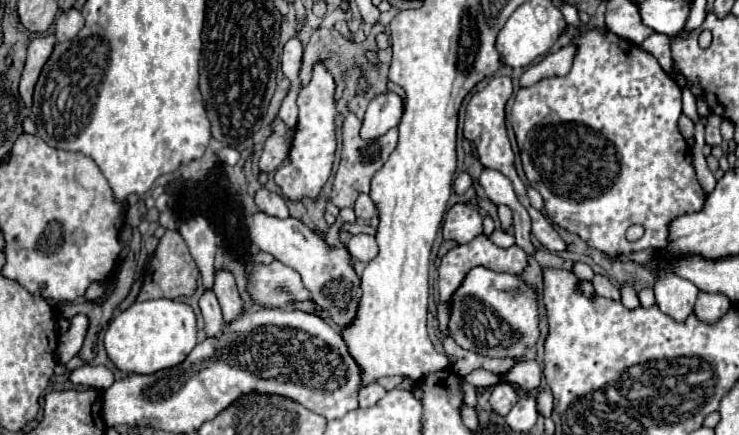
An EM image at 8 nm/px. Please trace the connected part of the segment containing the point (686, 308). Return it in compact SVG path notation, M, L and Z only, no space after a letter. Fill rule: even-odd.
M673 273L657 277L655 283L655 301L663 313L673 317L675 321L685 321L687 315L693 313L695 299L699 289L691 285L691 281L681 279Z

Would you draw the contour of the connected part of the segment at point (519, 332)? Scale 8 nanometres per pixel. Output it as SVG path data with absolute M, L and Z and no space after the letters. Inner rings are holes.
M475 267L467 273L463 285L451 301L451 335L465 349L489 357L513 357L517 365L503 375L505 381L515 381L523 391L537 389L541 383L541 367L535 361L535 341L539 337L539 311L535 289L523 279L507 273L495 273L485 267Z

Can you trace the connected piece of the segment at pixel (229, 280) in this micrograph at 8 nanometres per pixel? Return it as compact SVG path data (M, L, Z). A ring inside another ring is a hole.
M219 271L215 273L215 287L213 287L219 305L223 309L223 321L225 325L231 325L231 321L239 319L245 309L243 309L243 299L235 287L235 279L229 271Z

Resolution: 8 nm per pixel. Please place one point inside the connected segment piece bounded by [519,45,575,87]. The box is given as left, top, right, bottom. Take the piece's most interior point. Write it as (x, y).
(559, 63)

